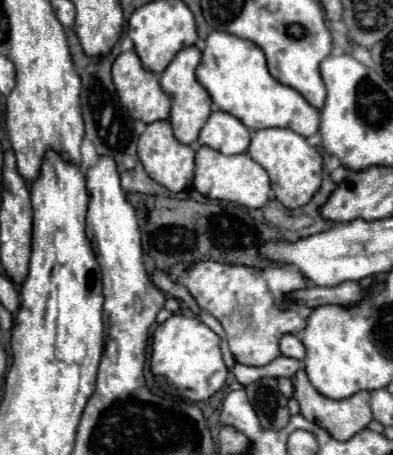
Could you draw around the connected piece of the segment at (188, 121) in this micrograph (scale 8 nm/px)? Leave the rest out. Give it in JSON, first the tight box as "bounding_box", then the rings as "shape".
{"bounding_box":[160,46,212,144],"shape":[[[194,46],[182,48],[174,56],[170,66],[160,74],[160,86],[162,86],[164,94],[168,94],[172,100],[170,124],[174,130],[174,138],[182,144],[192,144],[198,140],[198,132],[206,124],[206,120],[210,116],[210,108],[212,108],[212,100],[210,100],[208,92],[202,88],[202,84],[196,80],[196,74],[194,74],[200,64],[200,56],[202,56],[200,50]]]}

